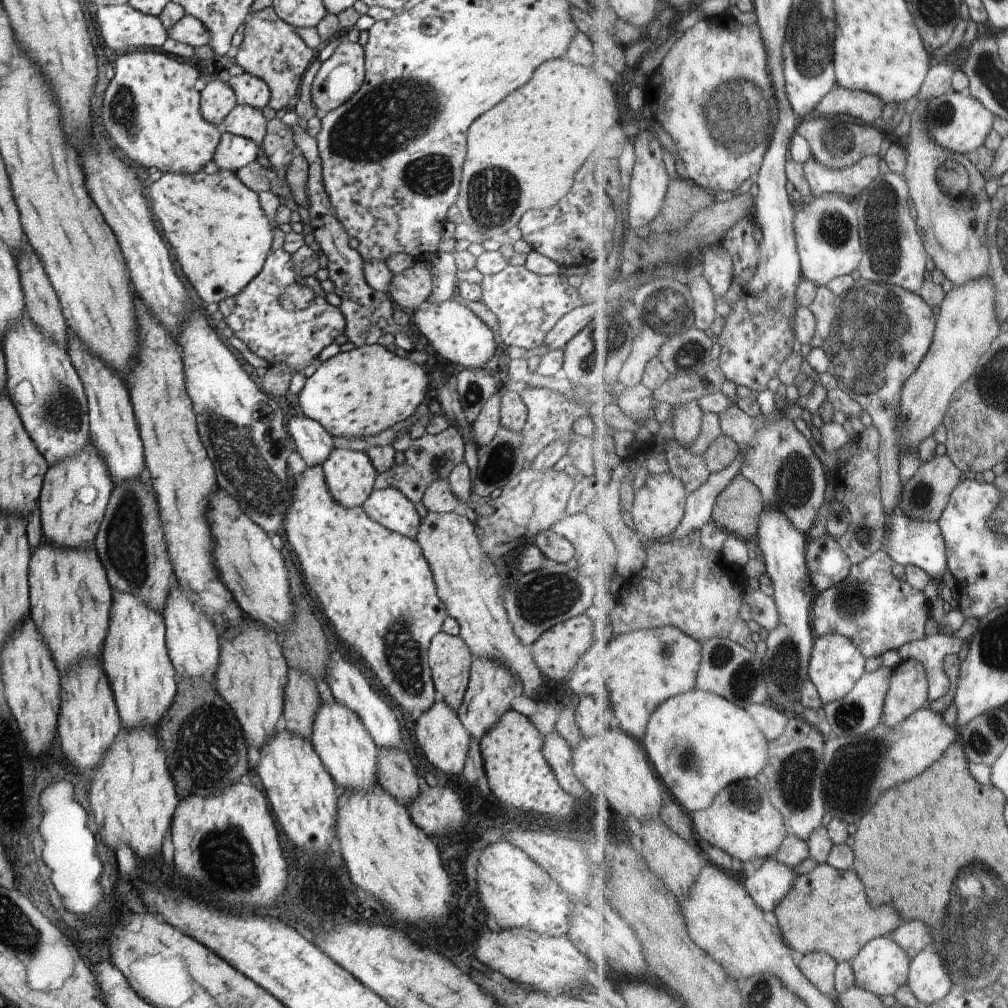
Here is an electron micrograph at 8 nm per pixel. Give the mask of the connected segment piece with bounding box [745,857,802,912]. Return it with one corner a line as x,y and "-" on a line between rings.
771,857
752,877
747,877
746,889
766,911
775,911
789,898
802,875
796,868

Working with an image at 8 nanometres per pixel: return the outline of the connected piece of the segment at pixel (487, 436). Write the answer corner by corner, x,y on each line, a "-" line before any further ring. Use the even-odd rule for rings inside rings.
496,391
489,398
488,403
481,409
480,415
471,424
473,440
478,448
488,445
494,439
498,428
501,426
499,407
502,392

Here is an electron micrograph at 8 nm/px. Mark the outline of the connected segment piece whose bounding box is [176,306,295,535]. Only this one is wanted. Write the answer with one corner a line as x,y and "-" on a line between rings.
191,306
176,342
182,353
185,386
193,403
200,441
214,464
220,488
236,498
256,525
274,535
293,502
295,484
288,457
295,443
284,430
279,404
252,381
238,358
194,309

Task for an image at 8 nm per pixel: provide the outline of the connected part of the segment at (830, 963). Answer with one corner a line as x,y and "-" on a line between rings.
822,950
809,953
800,962
806,976
825,994
832,997
840,995
840,992
837,991
837,971
840,964
837,957

